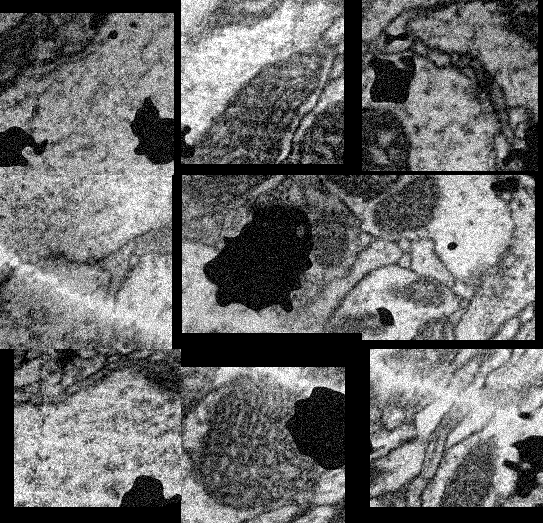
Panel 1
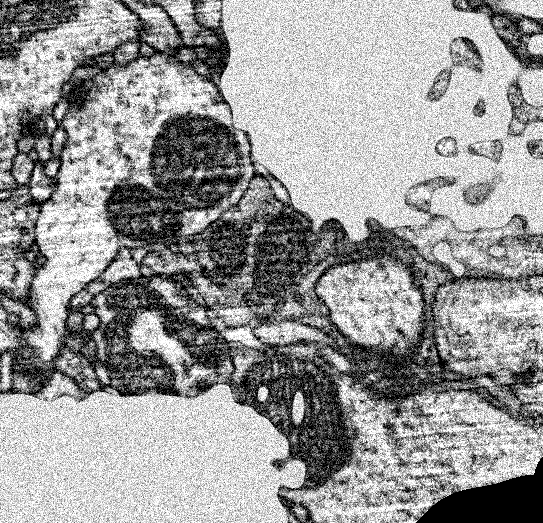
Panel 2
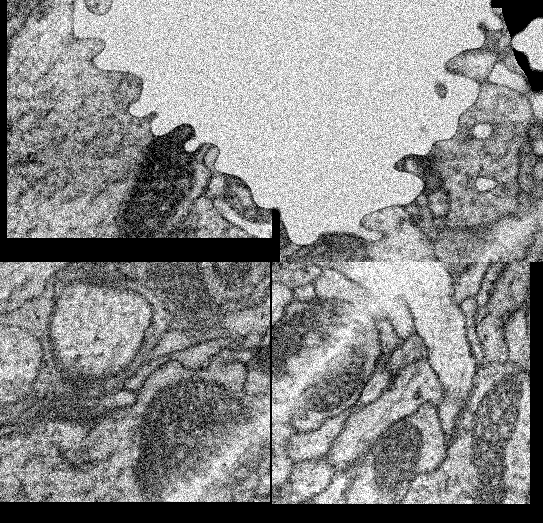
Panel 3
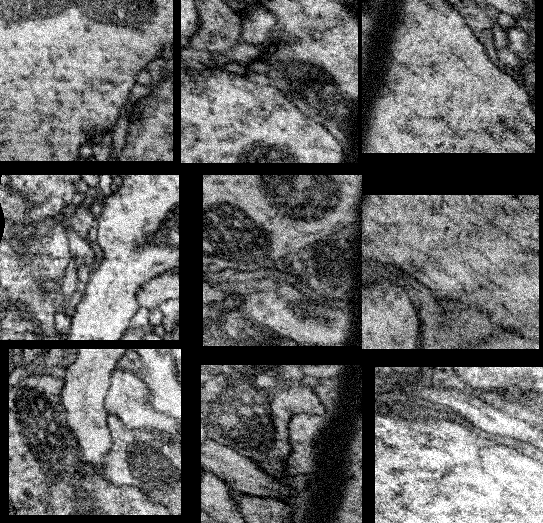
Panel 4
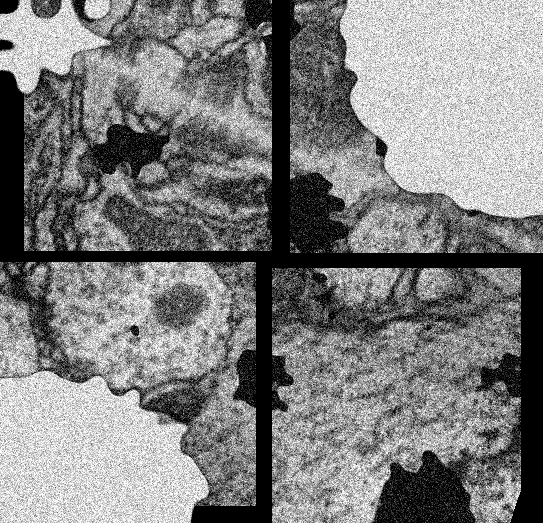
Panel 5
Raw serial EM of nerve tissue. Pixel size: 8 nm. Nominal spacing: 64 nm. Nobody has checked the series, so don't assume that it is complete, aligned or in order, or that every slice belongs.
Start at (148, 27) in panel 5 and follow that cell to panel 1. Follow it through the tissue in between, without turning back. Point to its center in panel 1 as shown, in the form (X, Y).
(467, 495)

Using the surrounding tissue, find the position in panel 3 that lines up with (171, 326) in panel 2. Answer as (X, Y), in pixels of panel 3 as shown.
(287, 344)

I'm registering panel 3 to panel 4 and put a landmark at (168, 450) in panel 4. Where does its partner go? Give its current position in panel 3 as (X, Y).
(385, 433)

